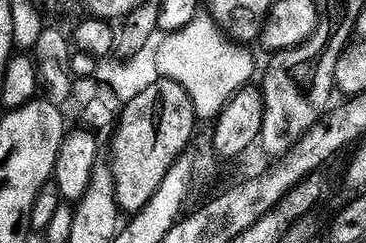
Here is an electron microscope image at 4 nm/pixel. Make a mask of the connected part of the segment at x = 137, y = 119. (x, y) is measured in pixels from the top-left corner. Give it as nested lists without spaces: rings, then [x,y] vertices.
[[[160,80],[147,88],[145,92],[137,96],[131,103],[122,107],[123,119],[119,127],[114,127],[115,139],[111,142],[111,178],[113,193],[115,195],[116,207],[124,215],[134,216],[139,214],[153,197],[162,178],[166,176],[172,163],[188,148],[187,141],[191,138],[191,121],[196,121],[195,111],[192,109],[191,101],[186,91],[173,81]]]

